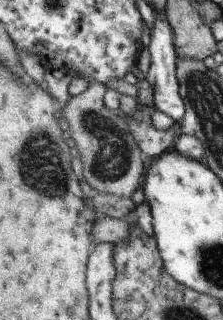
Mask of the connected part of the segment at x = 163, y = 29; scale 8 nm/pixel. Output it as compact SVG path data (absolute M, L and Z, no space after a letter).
M166 17L154 20L149 55L151 64L145 77L154 92L154 110L171 117L177 128L186 114L186 106L178 85L174 30Z

